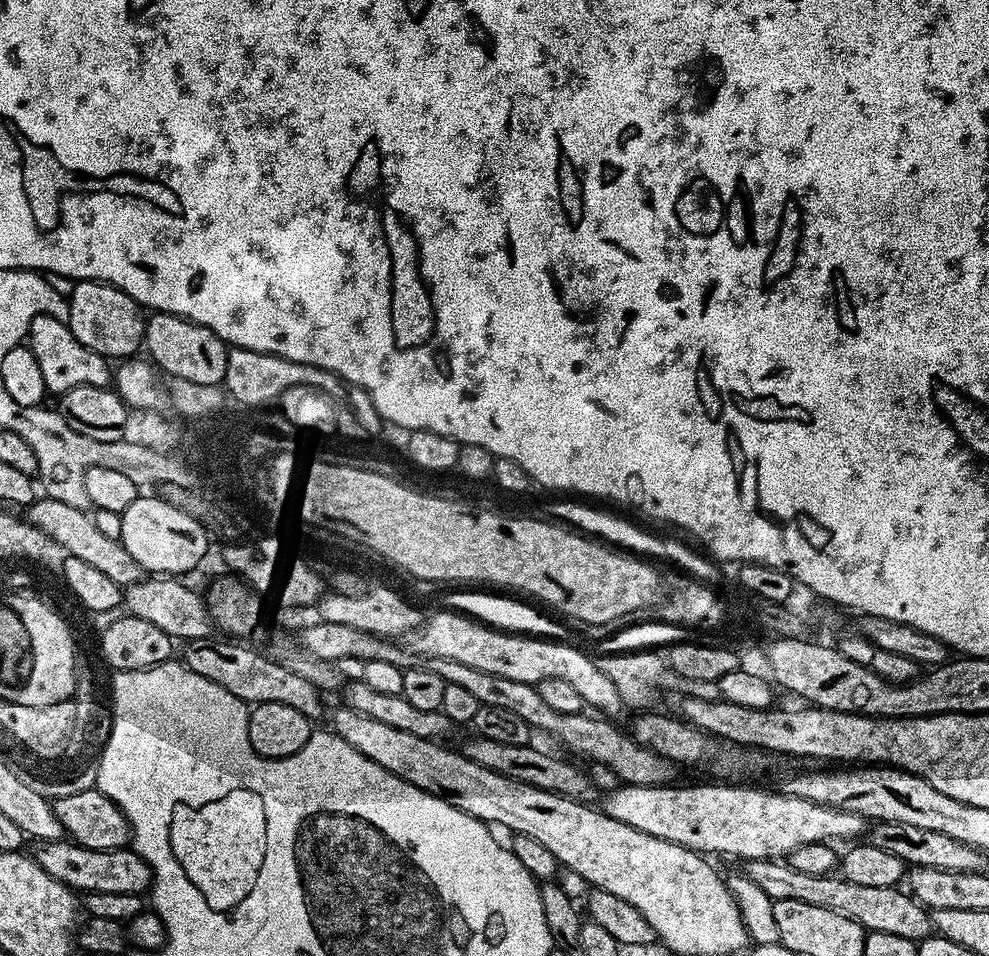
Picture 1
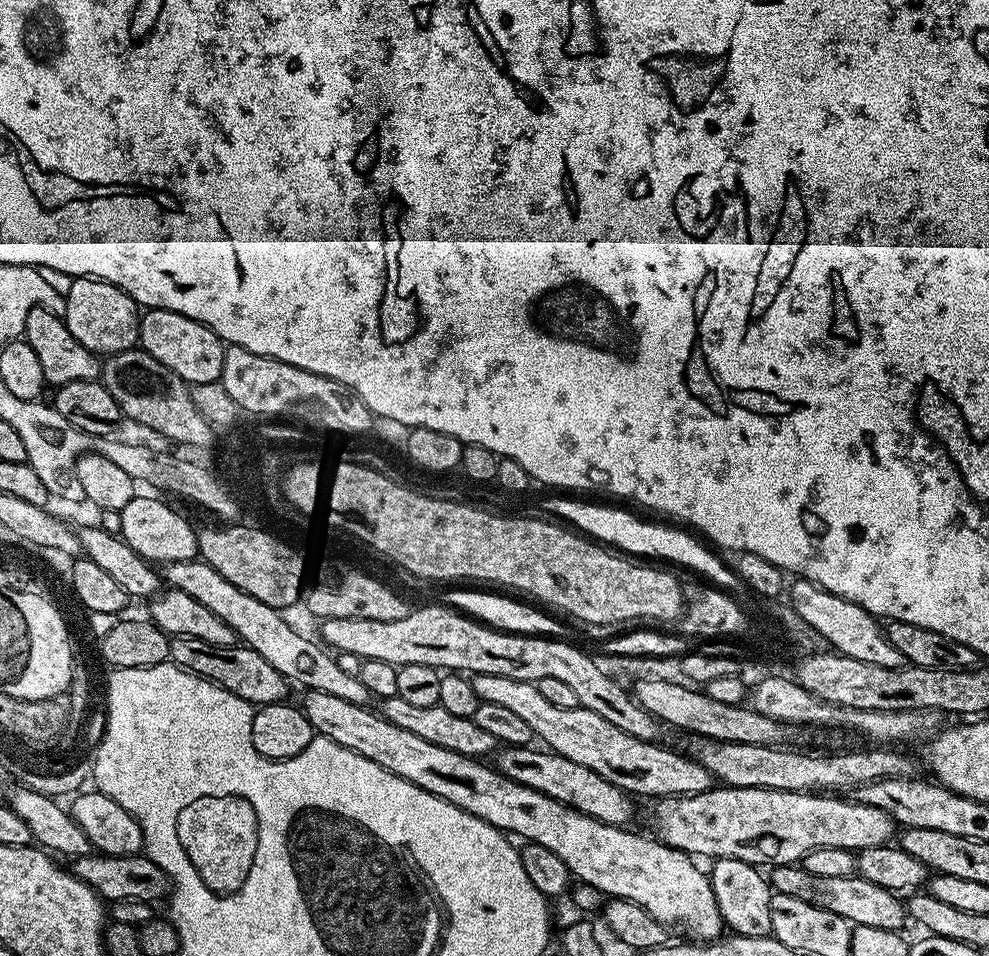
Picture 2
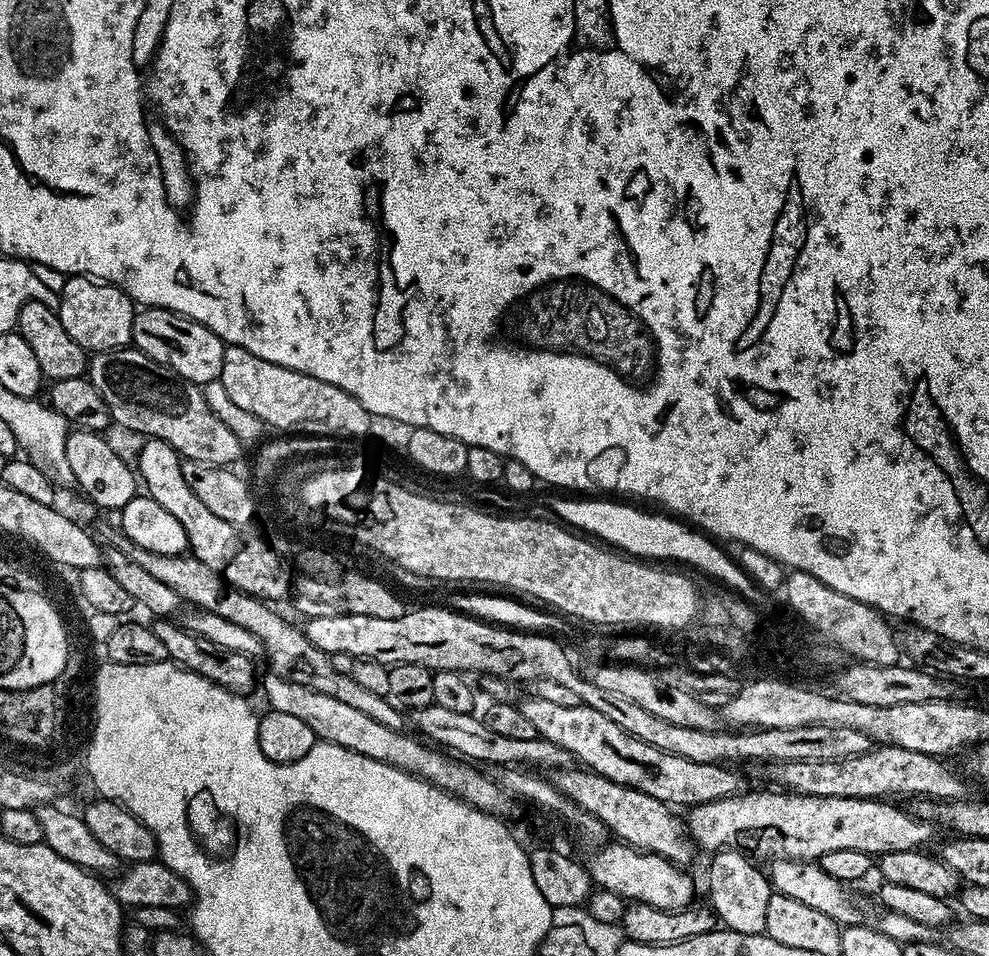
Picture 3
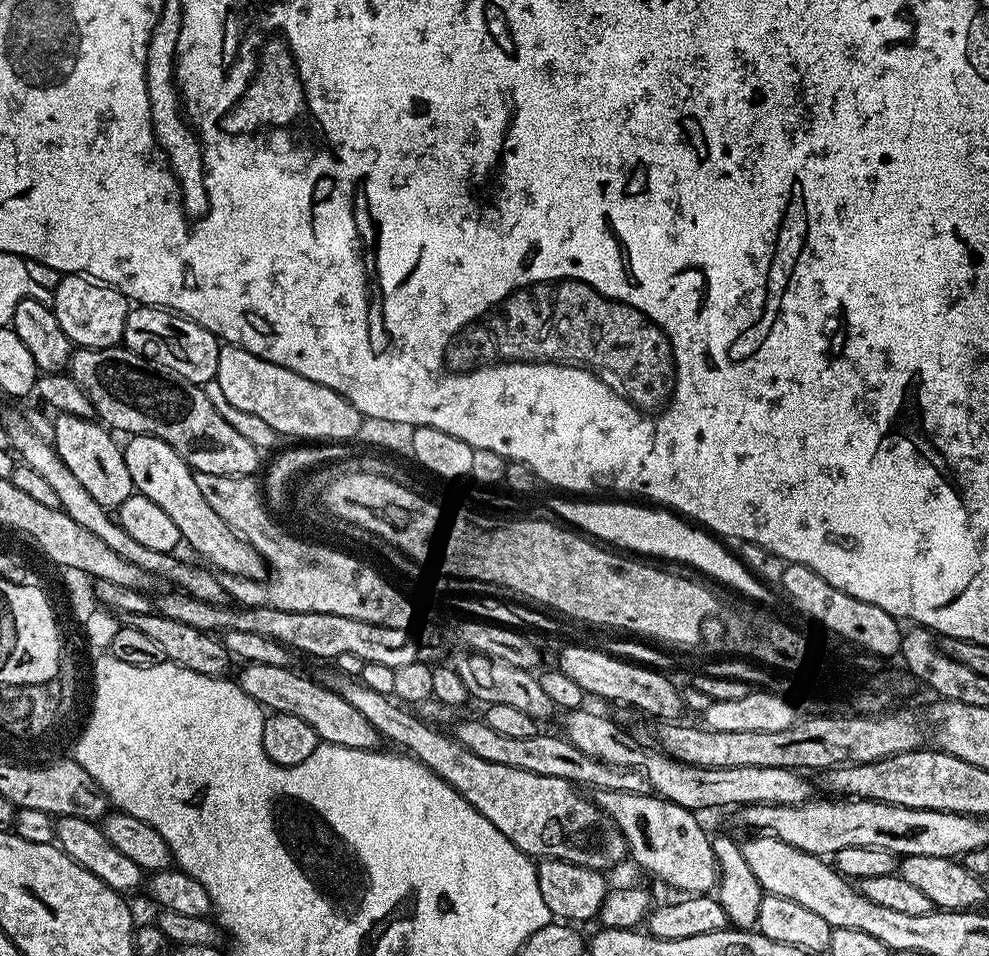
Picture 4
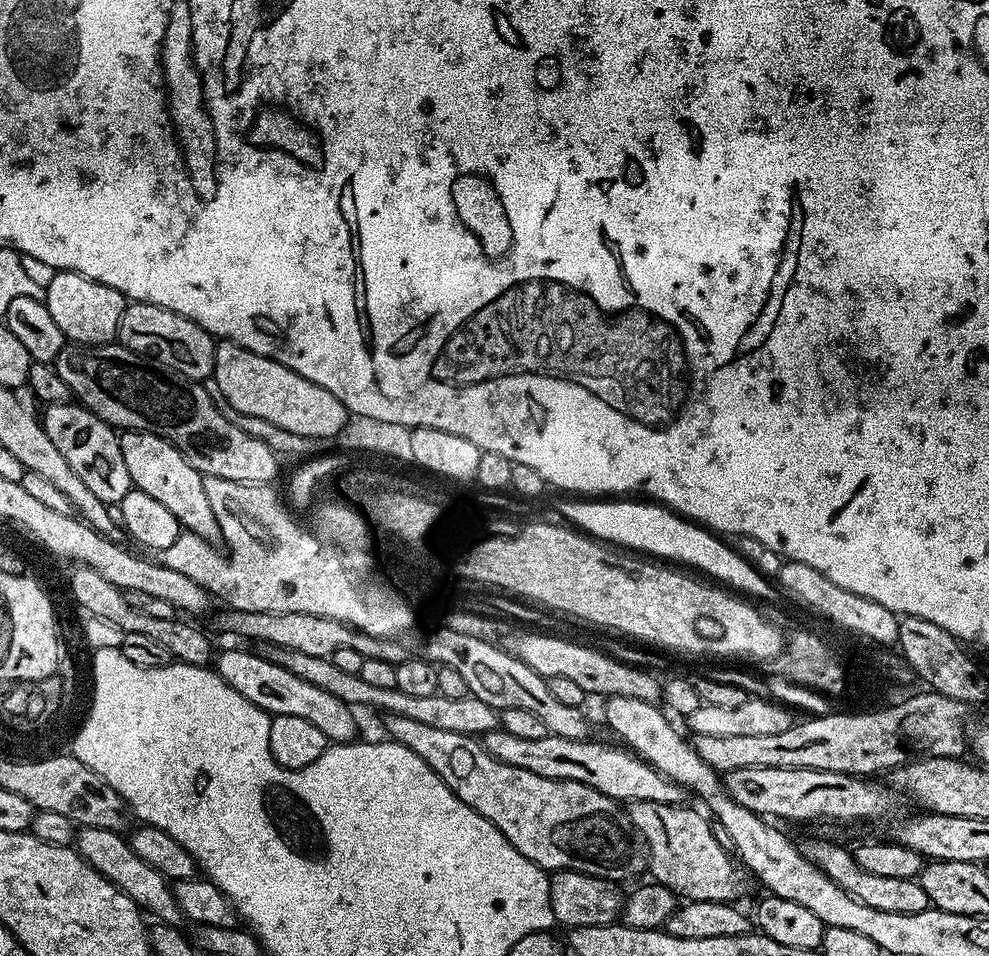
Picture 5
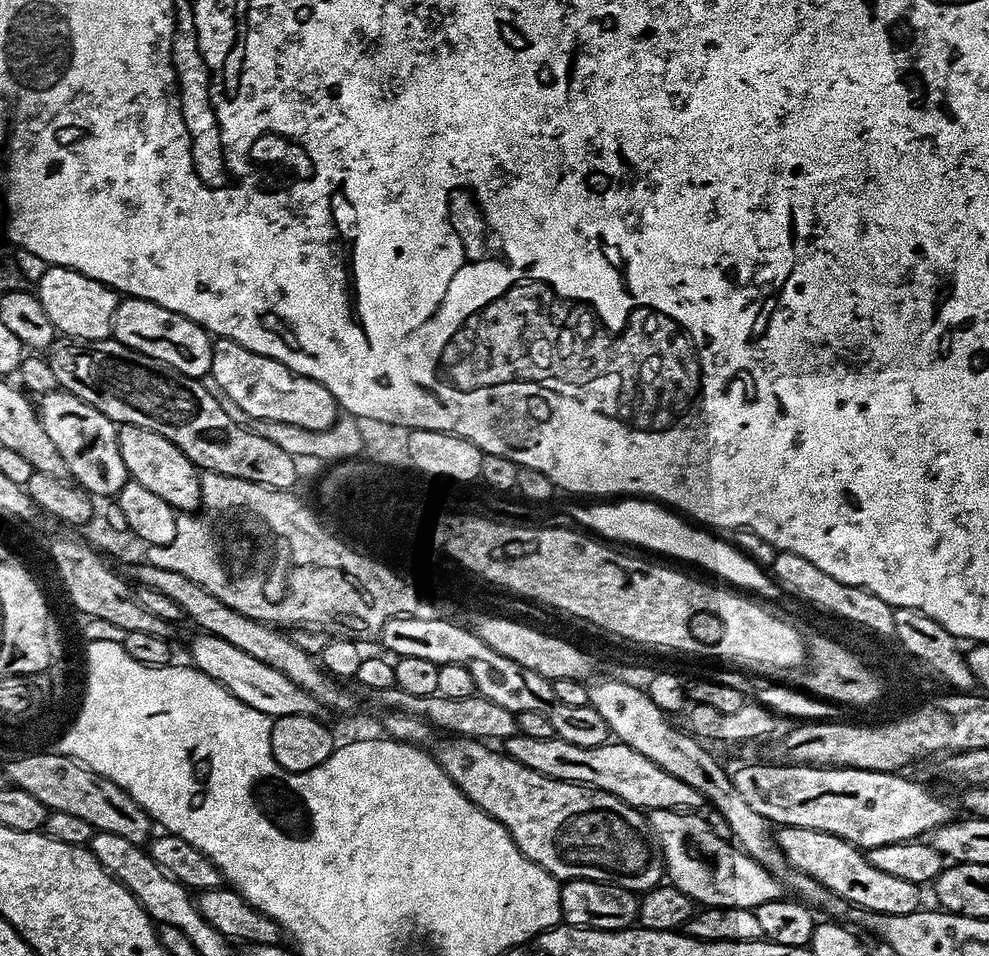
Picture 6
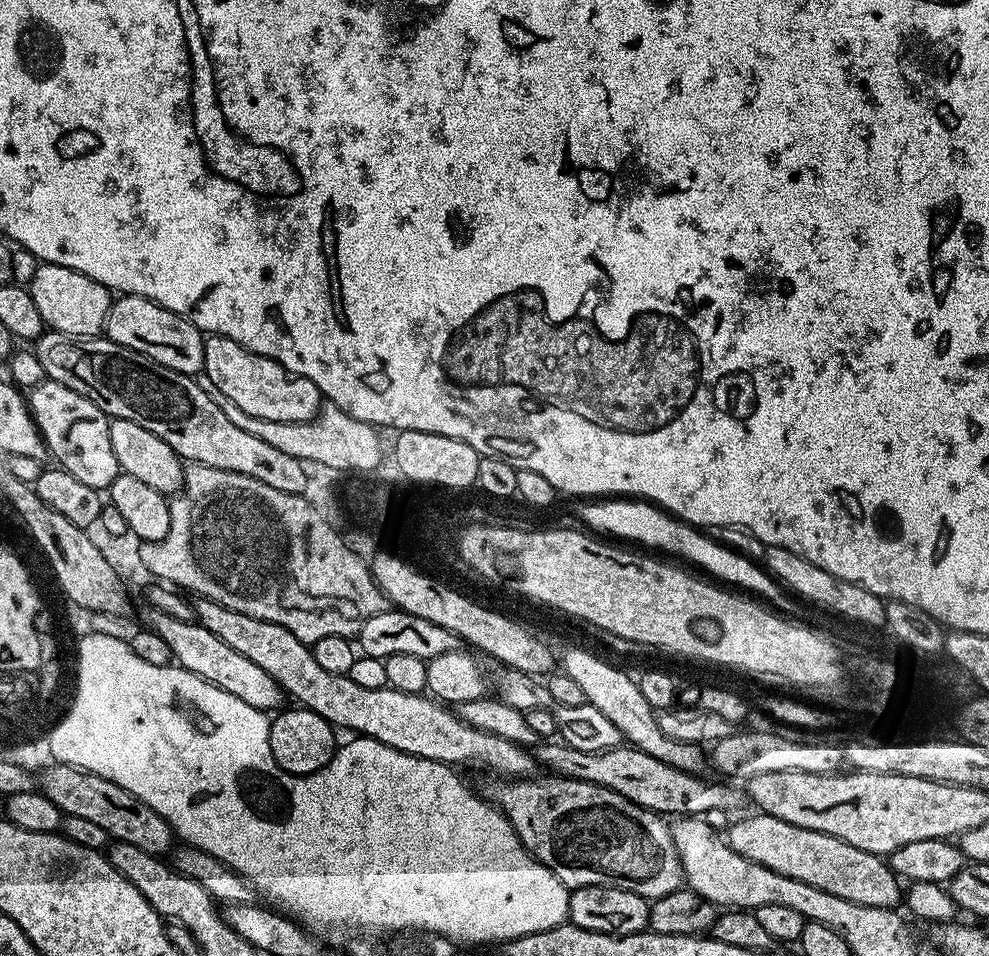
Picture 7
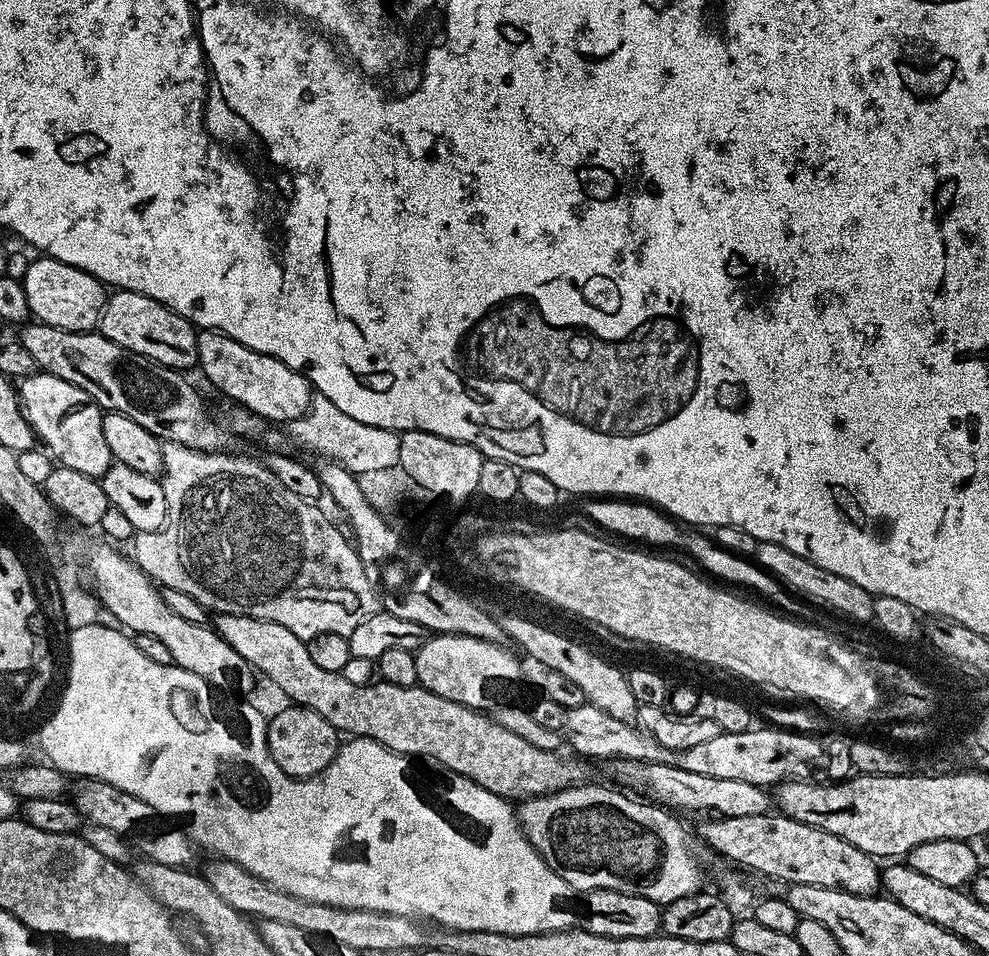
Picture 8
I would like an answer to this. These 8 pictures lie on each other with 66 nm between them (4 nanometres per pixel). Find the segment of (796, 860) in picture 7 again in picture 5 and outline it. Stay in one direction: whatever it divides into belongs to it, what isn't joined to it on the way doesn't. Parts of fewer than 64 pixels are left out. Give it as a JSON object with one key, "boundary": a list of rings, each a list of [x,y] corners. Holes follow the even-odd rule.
{"boundary":[[[808,840],[802,844],[804,857],[814,866],[818,866],[831,880],[838,882],[846,894],[850,894],[858,902],[866,902],[866,906],[874,906],[874,910],[890,910],[890,914],[918,914],[930,907],[924,887],[919,879],[885,878],[878,874],[870,874],[858,866],[855,855],[848,852],[840,844],[831,844],[828,840]]]}

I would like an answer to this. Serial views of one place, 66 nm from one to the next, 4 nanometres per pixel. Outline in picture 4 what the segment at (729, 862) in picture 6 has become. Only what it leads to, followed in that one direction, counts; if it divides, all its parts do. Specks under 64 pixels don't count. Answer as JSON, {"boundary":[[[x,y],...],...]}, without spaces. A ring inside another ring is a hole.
{"boundary":[[[599,790],[594,799],[603,812],[614,818],[618,830],[622,830],[631,859],[636,859],[646,871],[677,888],[680,894],[708,894],[717,887],[714,850],[709,833],[704,833],[703,826],[696,821],[697,813],[648,792]]]}

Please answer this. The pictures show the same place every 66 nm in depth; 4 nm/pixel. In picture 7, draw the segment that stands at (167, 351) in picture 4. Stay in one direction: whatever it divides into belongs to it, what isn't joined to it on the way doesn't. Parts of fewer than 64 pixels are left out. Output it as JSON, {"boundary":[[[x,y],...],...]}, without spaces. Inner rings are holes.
{"boundary":[[[117,295],[113,299],[112,309],[108,311],[103,335],[118,346],[146,354],[146,358],[190,377],[195,377],[204,367],[205,333],[186,318],[166,310],[153,300],[147,300],[145,296]]]}

